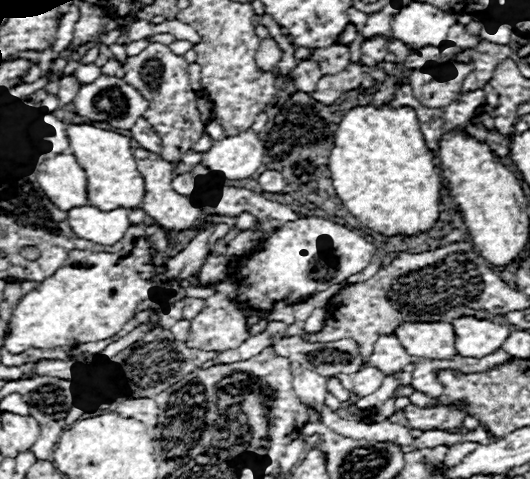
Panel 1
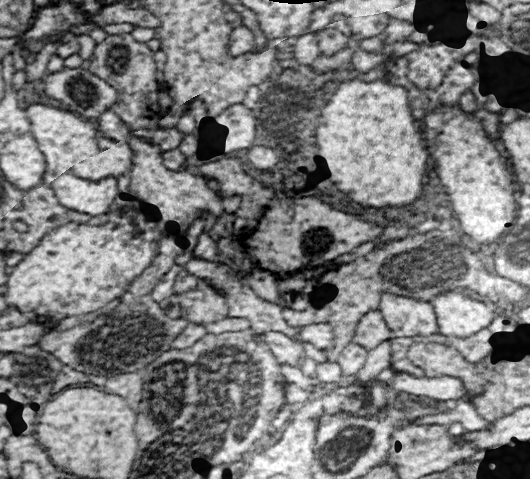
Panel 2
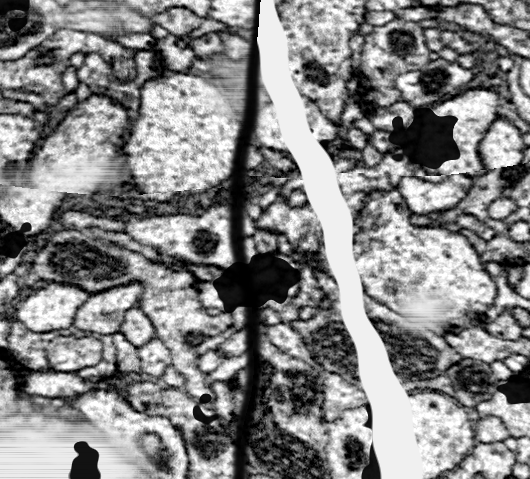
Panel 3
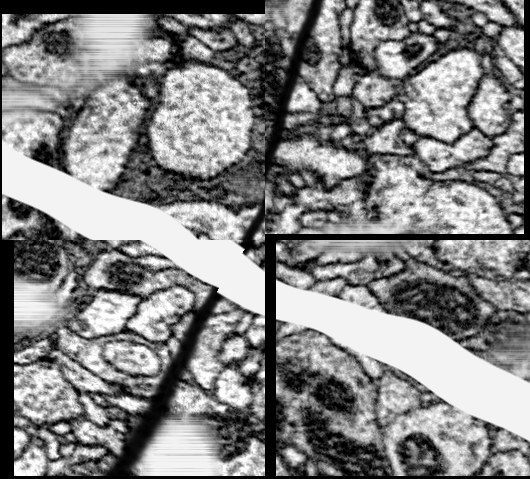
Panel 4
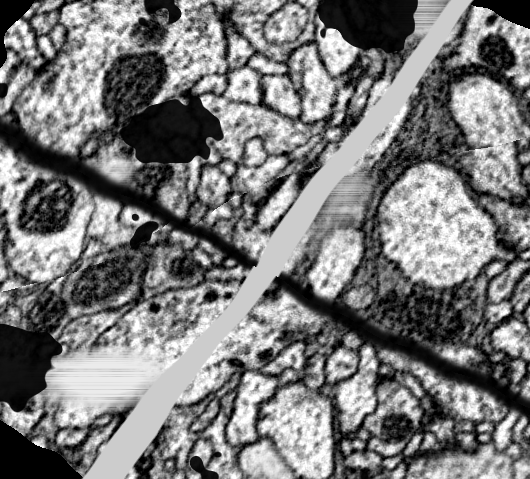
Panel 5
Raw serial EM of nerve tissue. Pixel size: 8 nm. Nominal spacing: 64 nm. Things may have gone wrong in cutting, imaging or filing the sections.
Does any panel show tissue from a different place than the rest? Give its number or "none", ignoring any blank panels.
none

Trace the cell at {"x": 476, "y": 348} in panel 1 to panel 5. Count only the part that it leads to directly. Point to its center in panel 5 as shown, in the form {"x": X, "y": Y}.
{"x": 339, "y": 45}

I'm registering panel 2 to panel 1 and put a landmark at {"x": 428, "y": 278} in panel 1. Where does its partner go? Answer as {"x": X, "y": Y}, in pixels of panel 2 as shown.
{"x": 414, "y": 261}

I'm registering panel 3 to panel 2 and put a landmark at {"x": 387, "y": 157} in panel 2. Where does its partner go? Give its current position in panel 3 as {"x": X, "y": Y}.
{"x": 167, "y": 156}

